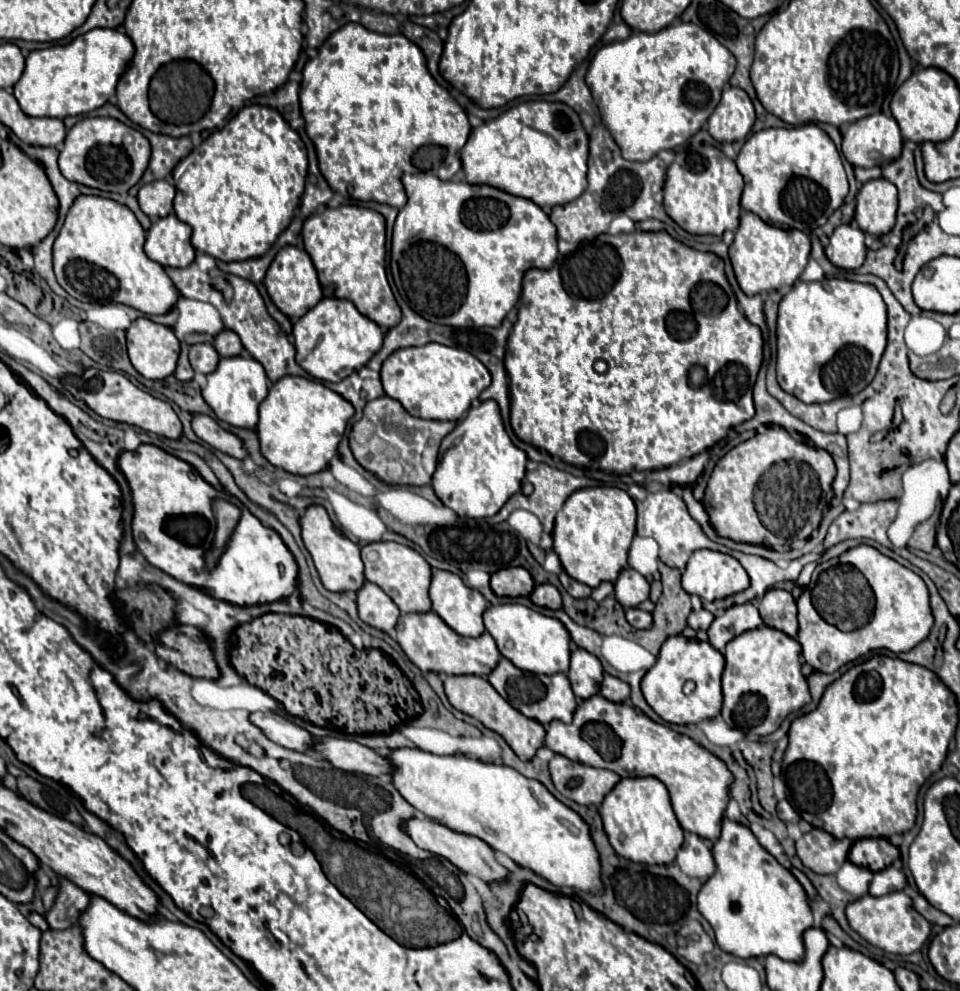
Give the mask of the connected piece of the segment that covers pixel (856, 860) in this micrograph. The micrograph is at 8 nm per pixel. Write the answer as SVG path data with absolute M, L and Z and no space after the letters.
M885 838L857 840L849 852L849 860L853 864L869 868L873 872L887 868L897 856L899 856L899 850Z

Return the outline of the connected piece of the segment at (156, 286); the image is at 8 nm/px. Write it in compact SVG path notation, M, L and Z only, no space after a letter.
M81 194L53 242L53 260L69 260L57 282L81 302L119 302L143 314L165 314L177 302L179 292L163 266L143 252L143 242L145 230L127 206L109 198Z

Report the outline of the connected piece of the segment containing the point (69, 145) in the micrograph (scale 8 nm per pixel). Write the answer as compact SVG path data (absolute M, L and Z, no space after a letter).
M95 116L79 120L67 132L63 150L59 154L59 170L71 182L99 188L103 192L127 194L129 188L133 188L141 180L149 158L151 146L139 130L125 126L115 118Z

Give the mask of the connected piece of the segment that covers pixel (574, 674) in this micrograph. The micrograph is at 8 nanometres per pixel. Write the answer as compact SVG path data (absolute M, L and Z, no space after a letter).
M573 648L567 678L577 698L589 698L599 692L603 680L601 662L597 660L597 656L587 654L587 650Z

